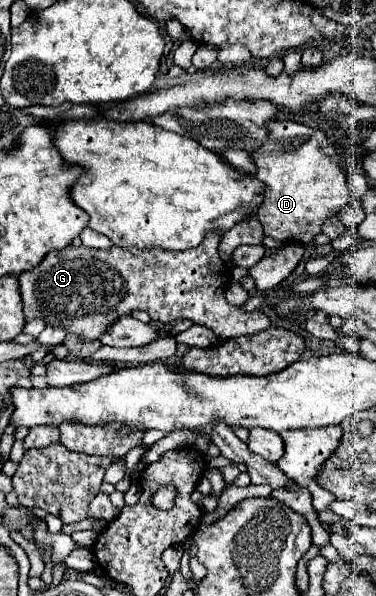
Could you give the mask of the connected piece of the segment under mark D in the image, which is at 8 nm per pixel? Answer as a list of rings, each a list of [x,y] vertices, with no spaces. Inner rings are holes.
[[[268,121],[266,131],[266,141],[250,153],[256,165],[254,177],[264,183],[264,201],[258,207],[264,235],[280,243],[310,243],[324,221],[338,215],[348,203],[346,171],[340,167],[344,159],[322,131],[302,123]]]

